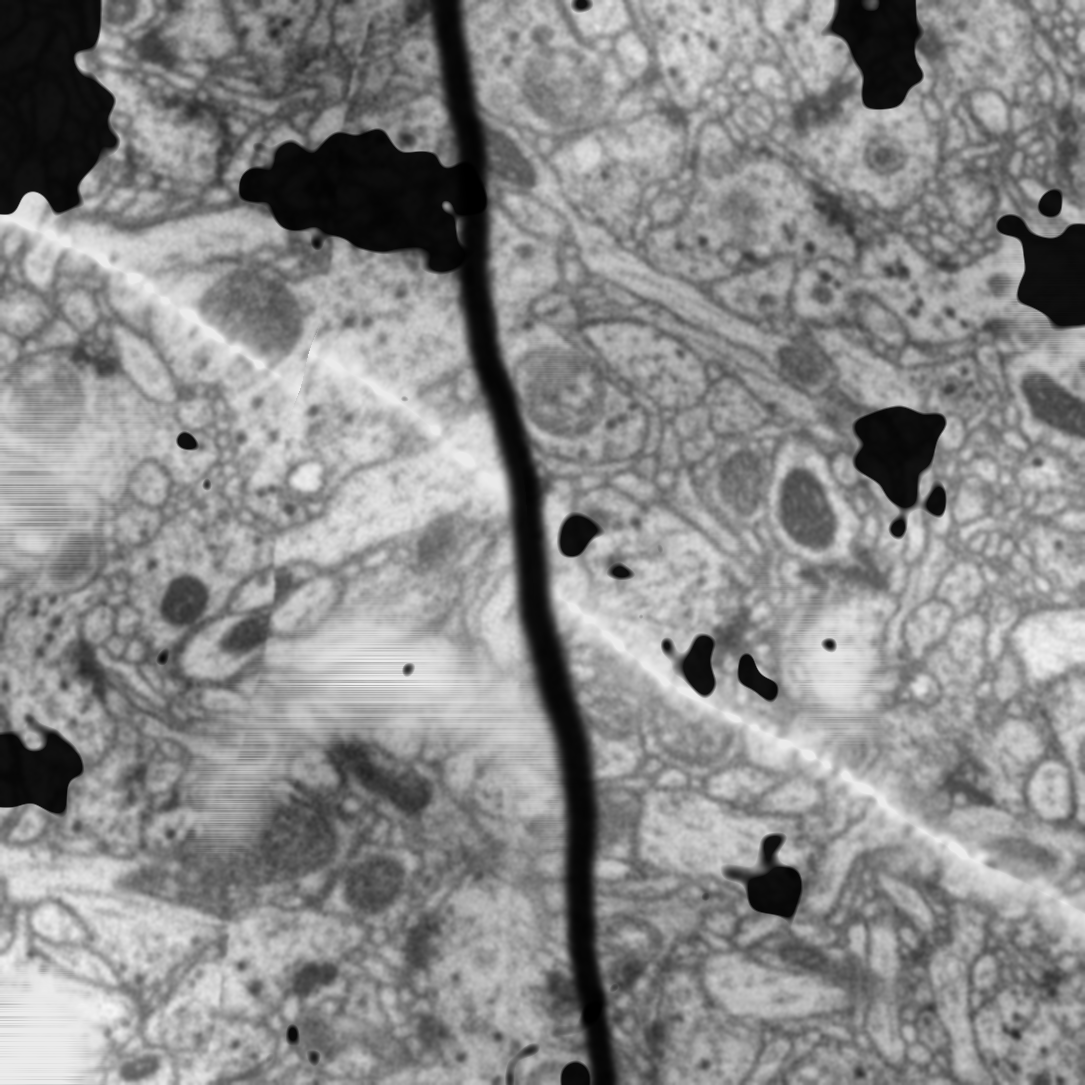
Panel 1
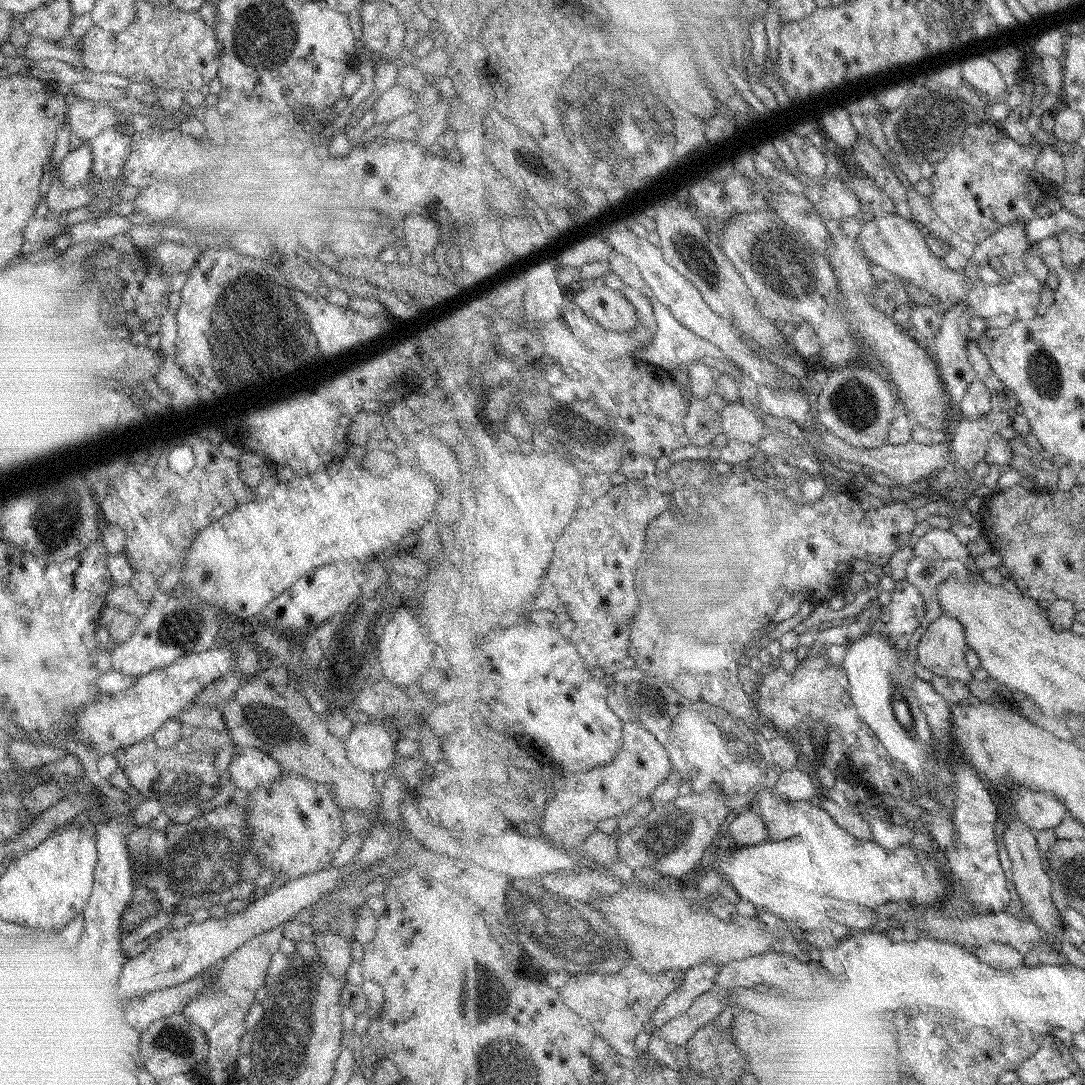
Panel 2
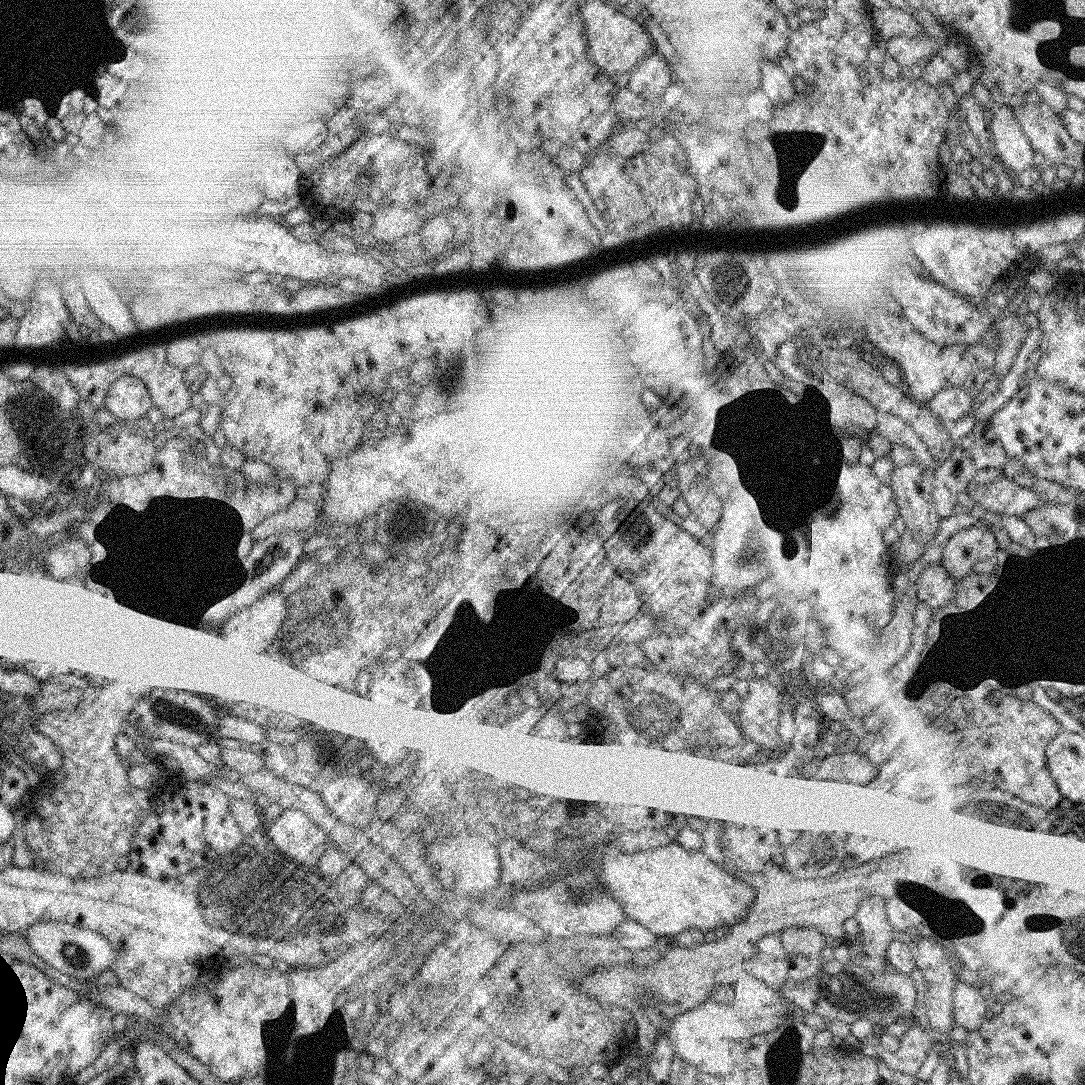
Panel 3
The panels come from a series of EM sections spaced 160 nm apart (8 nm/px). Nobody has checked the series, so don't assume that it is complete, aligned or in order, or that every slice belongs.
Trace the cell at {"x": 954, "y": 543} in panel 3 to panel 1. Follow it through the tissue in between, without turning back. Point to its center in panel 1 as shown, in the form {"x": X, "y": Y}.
{"x": 965, "y": 584}

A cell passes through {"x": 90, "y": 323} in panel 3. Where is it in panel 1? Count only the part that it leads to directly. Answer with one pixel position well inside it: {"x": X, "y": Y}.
{"x": 78, "y": 306}

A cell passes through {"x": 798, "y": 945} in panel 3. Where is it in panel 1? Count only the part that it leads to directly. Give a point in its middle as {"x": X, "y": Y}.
{"x": 931, "y": 752}

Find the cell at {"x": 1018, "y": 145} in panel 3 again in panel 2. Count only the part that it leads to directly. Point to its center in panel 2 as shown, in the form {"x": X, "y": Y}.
{"x": 982, "y": 72}

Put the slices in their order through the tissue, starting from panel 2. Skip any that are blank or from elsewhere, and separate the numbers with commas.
2, 1, 3

